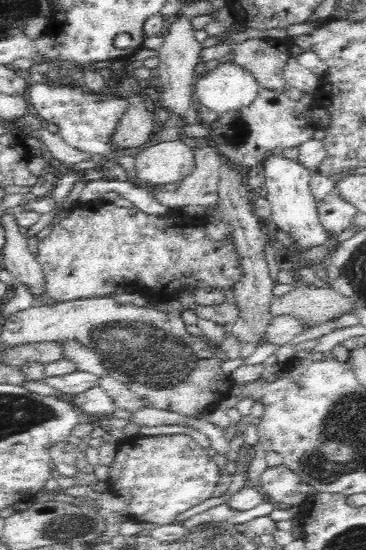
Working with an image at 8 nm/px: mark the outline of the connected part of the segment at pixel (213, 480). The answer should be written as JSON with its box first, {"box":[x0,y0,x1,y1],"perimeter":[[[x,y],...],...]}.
{"box":[105,434,222,529],"perimeter":[[[186,434],[142,435],[119,442],[116,458],[109,469],[110,474],[105,479],[109,493],[122,498],[128,504],[128,516],[134,523],[152,524],[157,529],[167,524],[177,524],[176,520],[180,514],[212,498],[222,476],[222,472],[212,460],[211,451],[200,447],[192,436]]]}

